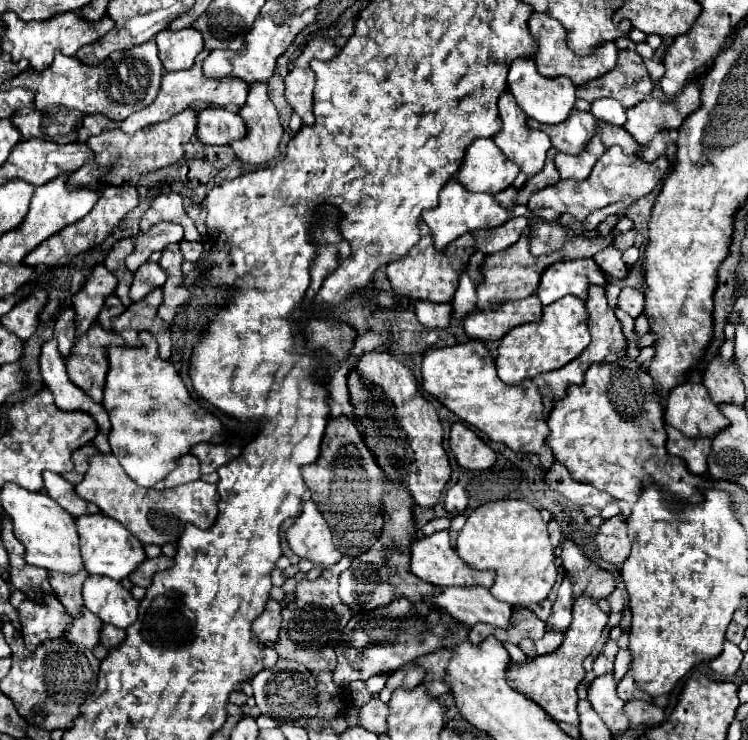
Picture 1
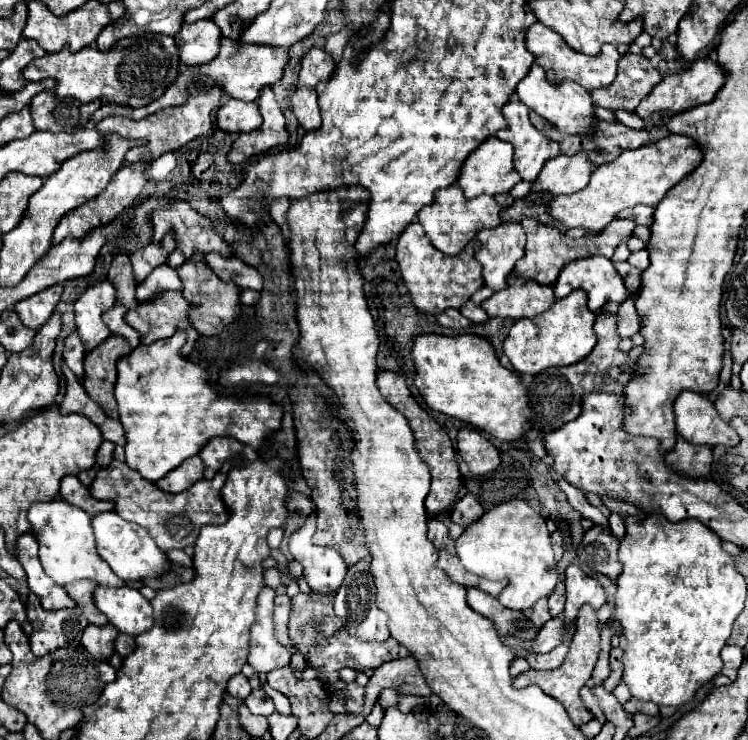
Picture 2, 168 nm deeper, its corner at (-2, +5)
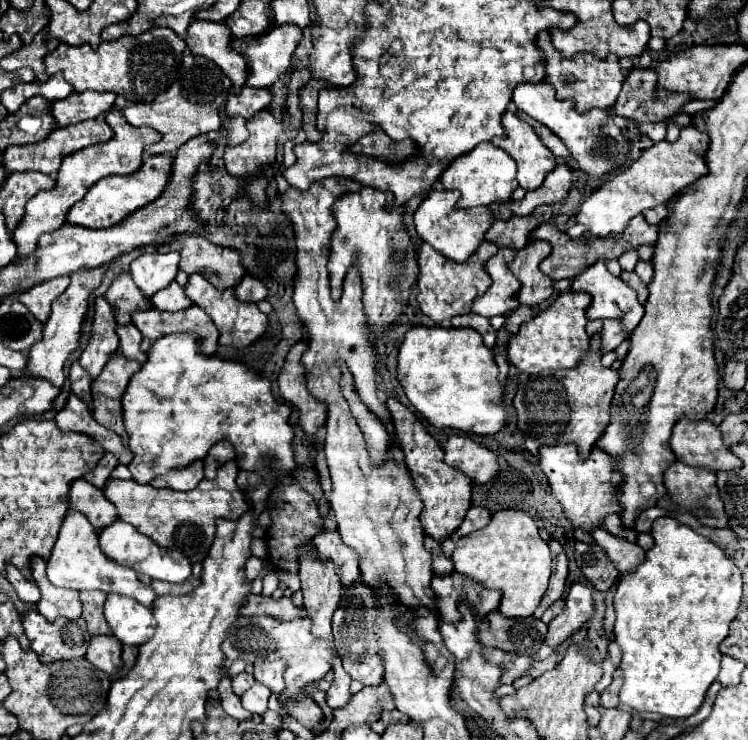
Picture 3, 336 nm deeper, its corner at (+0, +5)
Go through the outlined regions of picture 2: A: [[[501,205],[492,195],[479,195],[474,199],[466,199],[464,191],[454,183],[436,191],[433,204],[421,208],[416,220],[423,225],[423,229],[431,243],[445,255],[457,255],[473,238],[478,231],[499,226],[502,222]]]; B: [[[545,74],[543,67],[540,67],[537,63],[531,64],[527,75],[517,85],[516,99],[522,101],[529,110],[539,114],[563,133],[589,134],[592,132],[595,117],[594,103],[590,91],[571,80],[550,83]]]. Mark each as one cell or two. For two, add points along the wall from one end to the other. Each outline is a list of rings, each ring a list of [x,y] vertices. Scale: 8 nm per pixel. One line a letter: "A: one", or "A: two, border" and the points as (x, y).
A: one
B: one

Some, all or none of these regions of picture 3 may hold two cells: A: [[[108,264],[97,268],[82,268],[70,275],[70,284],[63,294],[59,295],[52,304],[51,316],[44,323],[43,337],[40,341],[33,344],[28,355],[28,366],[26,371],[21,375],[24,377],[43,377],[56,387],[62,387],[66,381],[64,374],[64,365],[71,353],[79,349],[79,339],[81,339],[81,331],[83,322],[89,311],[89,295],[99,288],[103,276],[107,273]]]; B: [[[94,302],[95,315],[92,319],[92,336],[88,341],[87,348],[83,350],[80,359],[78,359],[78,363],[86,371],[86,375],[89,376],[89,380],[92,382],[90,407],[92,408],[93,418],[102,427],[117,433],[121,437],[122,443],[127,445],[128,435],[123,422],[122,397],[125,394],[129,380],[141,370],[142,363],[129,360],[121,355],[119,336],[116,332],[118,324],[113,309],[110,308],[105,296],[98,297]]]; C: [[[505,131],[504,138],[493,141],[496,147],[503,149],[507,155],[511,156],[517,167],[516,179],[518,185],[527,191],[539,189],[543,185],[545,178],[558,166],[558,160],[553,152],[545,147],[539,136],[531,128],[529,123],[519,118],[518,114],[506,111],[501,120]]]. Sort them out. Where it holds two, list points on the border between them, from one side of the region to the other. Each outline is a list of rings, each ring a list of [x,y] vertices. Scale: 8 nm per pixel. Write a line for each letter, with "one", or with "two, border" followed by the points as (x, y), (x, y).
A: one
B: two, border (119, 352), (104, 365), (102, 371), (91, 381)
C: one

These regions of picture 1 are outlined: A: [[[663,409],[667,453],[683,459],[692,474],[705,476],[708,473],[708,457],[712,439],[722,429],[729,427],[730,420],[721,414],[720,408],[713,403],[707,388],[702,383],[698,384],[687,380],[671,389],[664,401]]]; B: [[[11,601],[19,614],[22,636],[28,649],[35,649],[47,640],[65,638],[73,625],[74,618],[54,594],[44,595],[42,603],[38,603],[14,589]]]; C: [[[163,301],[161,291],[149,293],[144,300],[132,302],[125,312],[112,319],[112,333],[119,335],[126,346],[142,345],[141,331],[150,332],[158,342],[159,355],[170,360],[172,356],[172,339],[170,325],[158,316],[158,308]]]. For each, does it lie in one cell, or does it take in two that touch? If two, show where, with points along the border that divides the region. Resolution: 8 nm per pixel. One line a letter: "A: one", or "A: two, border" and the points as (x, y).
A: two, border (666, 425), (672, 425), (687, 437), (712, 438)
B: one
C: one

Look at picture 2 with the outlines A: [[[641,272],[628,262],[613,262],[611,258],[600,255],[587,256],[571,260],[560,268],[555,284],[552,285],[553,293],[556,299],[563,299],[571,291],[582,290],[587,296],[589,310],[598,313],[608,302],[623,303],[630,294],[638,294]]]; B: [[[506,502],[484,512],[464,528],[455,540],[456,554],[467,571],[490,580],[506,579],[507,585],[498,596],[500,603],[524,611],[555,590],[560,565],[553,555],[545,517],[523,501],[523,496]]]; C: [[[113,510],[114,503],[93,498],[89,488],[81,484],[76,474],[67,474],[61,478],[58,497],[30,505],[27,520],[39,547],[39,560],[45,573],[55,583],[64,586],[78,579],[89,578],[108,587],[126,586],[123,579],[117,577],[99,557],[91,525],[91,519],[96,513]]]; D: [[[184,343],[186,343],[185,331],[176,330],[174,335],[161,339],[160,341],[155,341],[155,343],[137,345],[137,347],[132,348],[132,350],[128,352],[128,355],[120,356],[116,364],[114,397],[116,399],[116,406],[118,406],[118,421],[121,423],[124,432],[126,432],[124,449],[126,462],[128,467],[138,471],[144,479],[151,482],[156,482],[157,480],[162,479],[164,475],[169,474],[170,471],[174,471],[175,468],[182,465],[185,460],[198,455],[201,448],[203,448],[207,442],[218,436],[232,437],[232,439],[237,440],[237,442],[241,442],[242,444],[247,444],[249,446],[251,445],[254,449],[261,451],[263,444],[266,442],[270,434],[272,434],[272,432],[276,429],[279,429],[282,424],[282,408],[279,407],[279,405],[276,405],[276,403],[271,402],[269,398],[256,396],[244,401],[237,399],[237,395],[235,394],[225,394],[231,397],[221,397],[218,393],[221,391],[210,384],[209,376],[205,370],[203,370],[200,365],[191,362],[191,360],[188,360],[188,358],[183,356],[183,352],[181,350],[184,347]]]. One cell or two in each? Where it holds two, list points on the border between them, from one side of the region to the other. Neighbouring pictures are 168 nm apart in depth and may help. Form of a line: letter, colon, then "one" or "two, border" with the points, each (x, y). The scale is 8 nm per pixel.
A: two, border (614, 262), (614, 269), (622, 279), (623, 286), (629, 294)
B: one
C: two, border (58, 497), (74, 506), (82, 508), (92, 517)
D: one

